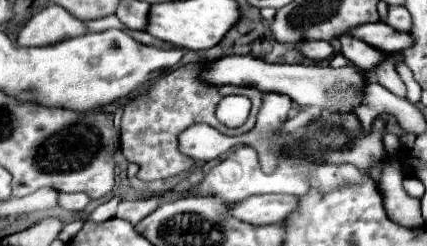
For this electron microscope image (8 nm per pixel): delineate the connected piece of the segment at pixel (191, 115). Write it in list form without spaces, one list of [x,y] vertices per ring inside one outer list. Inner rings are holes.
[[[189,63],[179,69],[173,69],[159,77],[151,89],[145,95],[139,95],[137,99],[129,101],[123,109],[123,121],[121,121],[121,151],[127,157],[129,163],[139,165],[137,179],[141,181],[157,181],[157,179],[169,179],[183,171],[187,171],[195,159],[183,155],[179,151],[179,133],[195,123],[207,123],[221,131],[223,135],[241,135],[255,127],[255,119],[259,113],[259,107],[263,103],[263,93],[255,87],[243,87],[243,85],[207,85],[199,81],[199,73],[203,71],[203,63]],[[227,95],[245,95],[251,99],[253,107],[249,113],[249,119],[237,127],[229,129],[215,117],[217,103]]]

